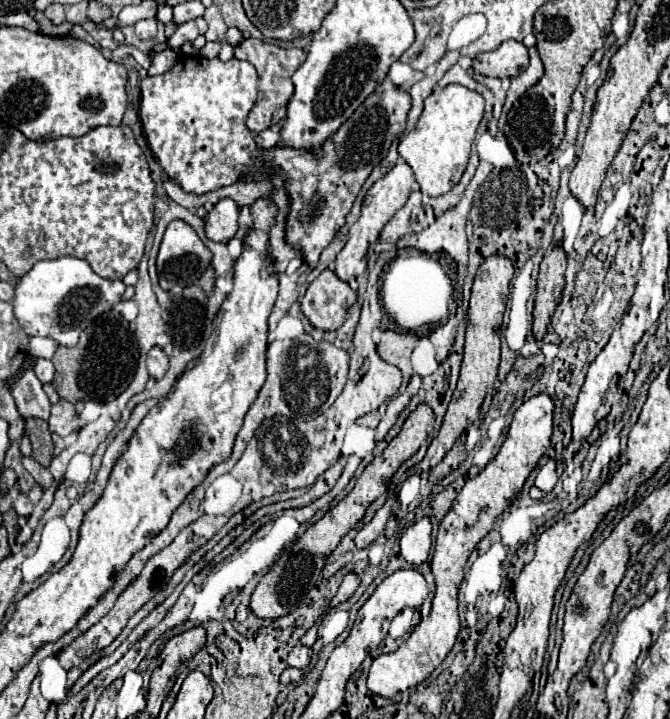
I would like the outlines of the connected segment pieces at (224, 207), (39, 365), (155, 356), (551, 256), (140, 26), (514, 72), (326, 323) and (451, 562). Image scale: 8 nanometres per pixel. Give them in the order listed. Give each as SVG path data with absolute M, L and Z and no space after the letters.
M231 198L219 200L205 218L205 232L213 242L229 242L237 234L239 206Z
M39 358L37 362L35 362L35 374L37 374L37 378L45 384L45 382L51 382L53 380L53 374L55 374L55 366L53 366L53 362L51 360L45 360L45 358Z
M159 346L149 350L149 354L147 354L147 368L149 368L149 376L153 376L153 378L161 378L167 372L169 358Z
M551 246L541 262L537 292L535 292L535 310L533 310L533 336L541 340L547 332L551 316L561 302L561 292L565 286L565 264L567 256L561 246Z
M157 18L139 20L139 22L135 24L135 34L137 34L139 38L143 38L143 40L153 38L153 36L155 36L155 32L157 32Z
M507 40L493 52L477 54L477 58L473 60L473 72L481 76L515 78L527 68L527 64L529 64L527 48L517 40Z
M323 270L309 284L301 300L301 312L315 328L331 332L345 322L347 310L355 304L355 300L357 294L347 282L339 280L333 270Z
M539 394L529 398L521 404L521 408L513 414L513 422L507 432L507 440L503 442L499 454L487 464L487 468L469 480L463 490L457 494L451 510L439 524L437 540L435 540L435 554L431 560L431 570L435 576L435 596L433 608L427 618L423 618L415 630L411 632L409 640L403 642L395 652L381 654L373 660L367 688L383 698L391 698L397 692L403 692L411 686L421 684L451 652L457 634L459 634L459 614L457 614L457 590L463 580L463 570L469 554L475 546L485 538L495 520L511 506L511 500L521 492L527 476L533 472L545 450L551 446L551 428L553 428L553 400L547 394Z

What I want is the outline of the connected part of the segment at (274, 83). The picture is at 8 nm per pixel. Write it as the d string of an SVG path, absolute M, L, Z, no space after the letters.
M245 38L241 44L235 46L235 58L251 62L257 68L257 76L259 76L259 98L247 116L247 128L251 132L261 132L265 128L279 124L285 118L287 102L293 96L291 74L303 64L305 52L301 48L281 48L265 40Z

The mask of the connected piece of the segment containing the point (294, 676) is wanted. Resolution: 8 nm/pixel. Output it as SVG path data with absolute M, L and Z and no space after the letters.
M289 666L289 668L285 668L283 674L281 674L281 684L287 686L287 684L293 684L293 682L299 682L301 676L303 676L303 672L301 672L299 668L291 668L291 666Z

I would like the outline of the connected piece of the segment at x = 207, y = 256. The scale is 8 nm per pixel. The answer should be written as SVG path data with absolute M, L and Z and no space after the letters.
M173 220L163 236L159 256L157 256L157 274L159 274L159 284L163 290L171 290L173 286L187 286L187 284L197 284L199 276L207 270L211 264L211 250L199 240L195 230L183 222L183 220Z

